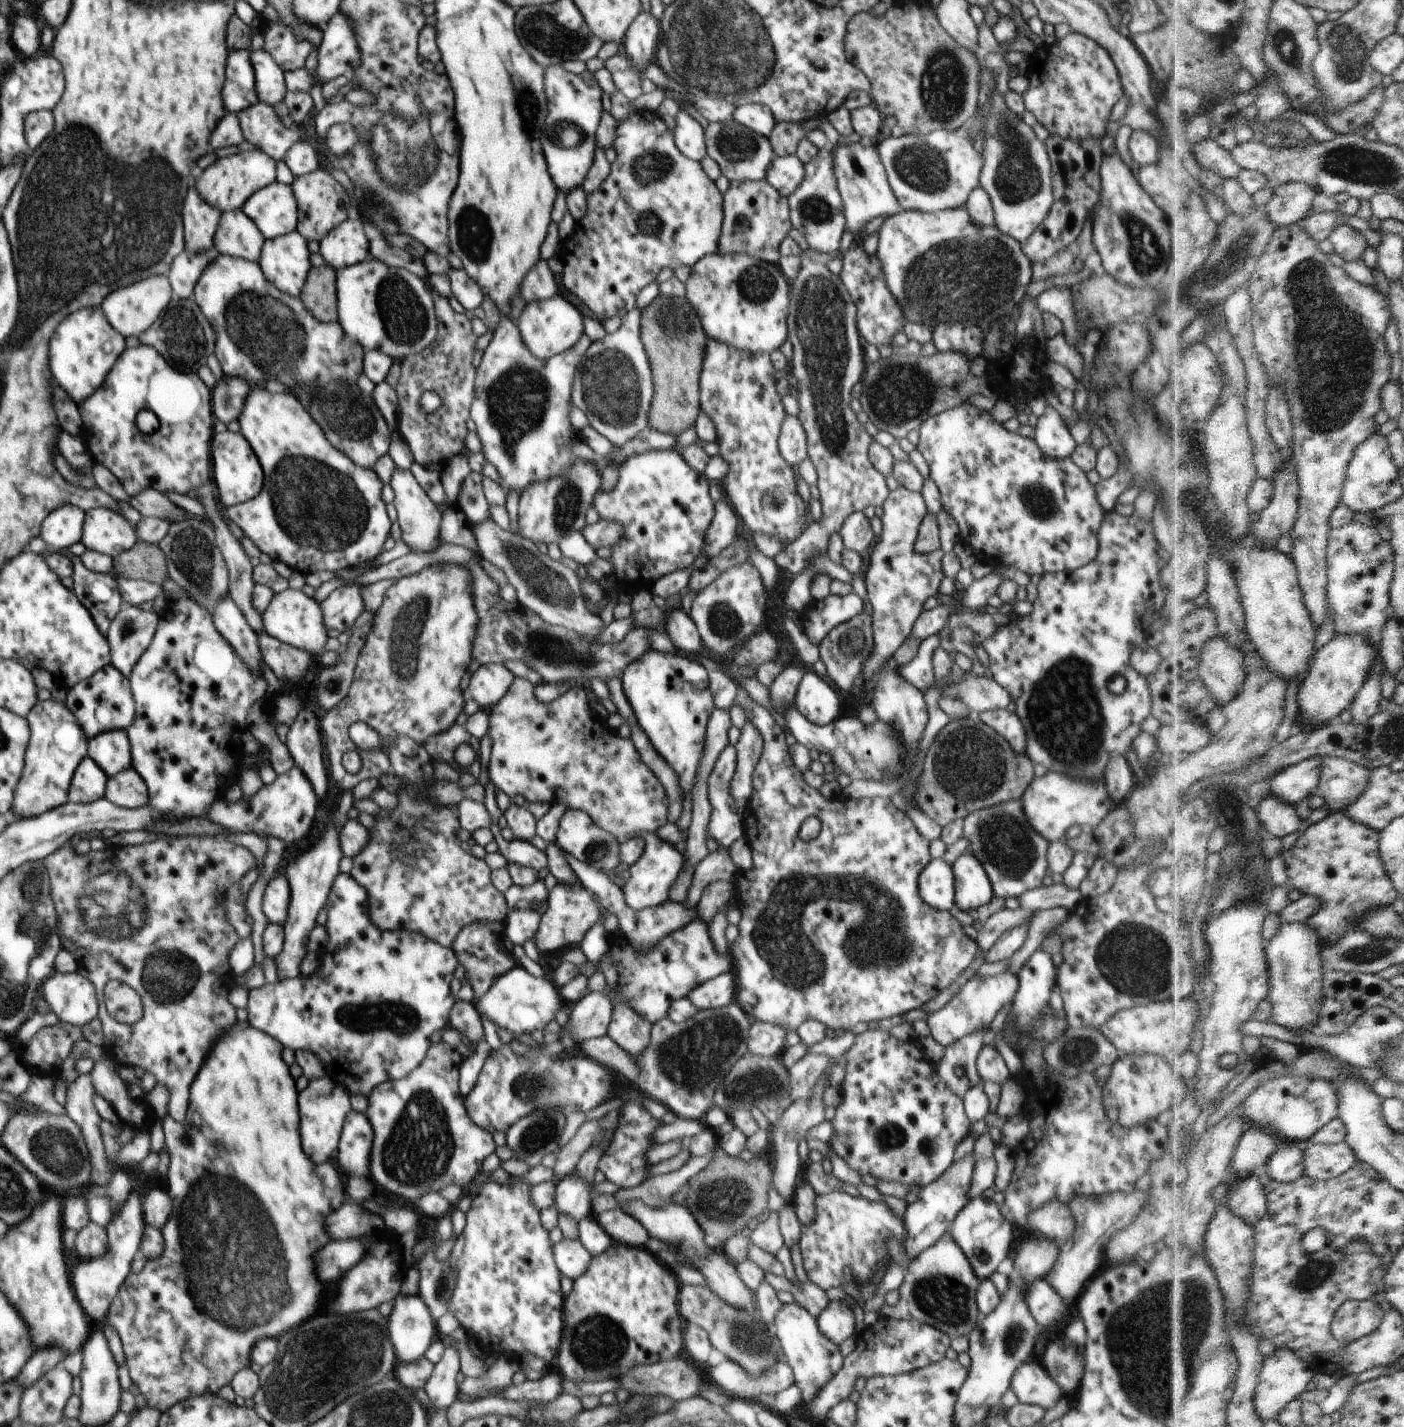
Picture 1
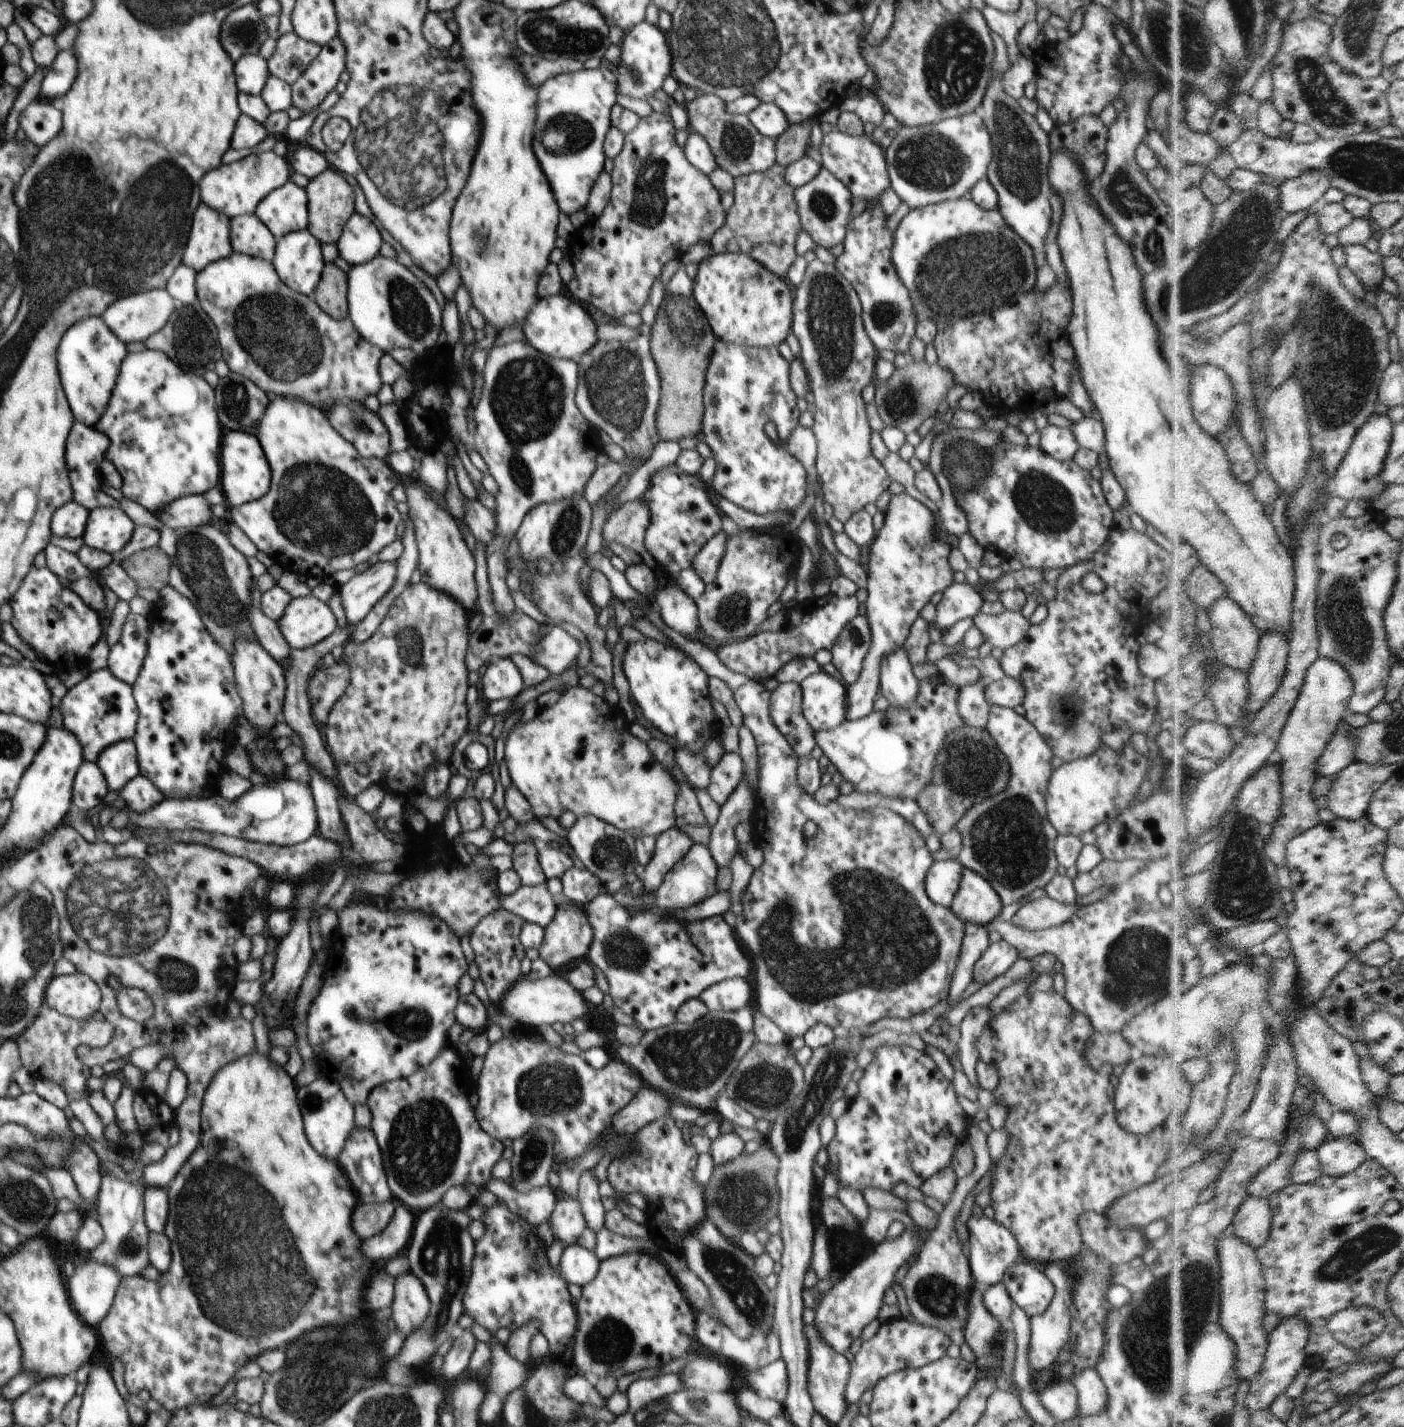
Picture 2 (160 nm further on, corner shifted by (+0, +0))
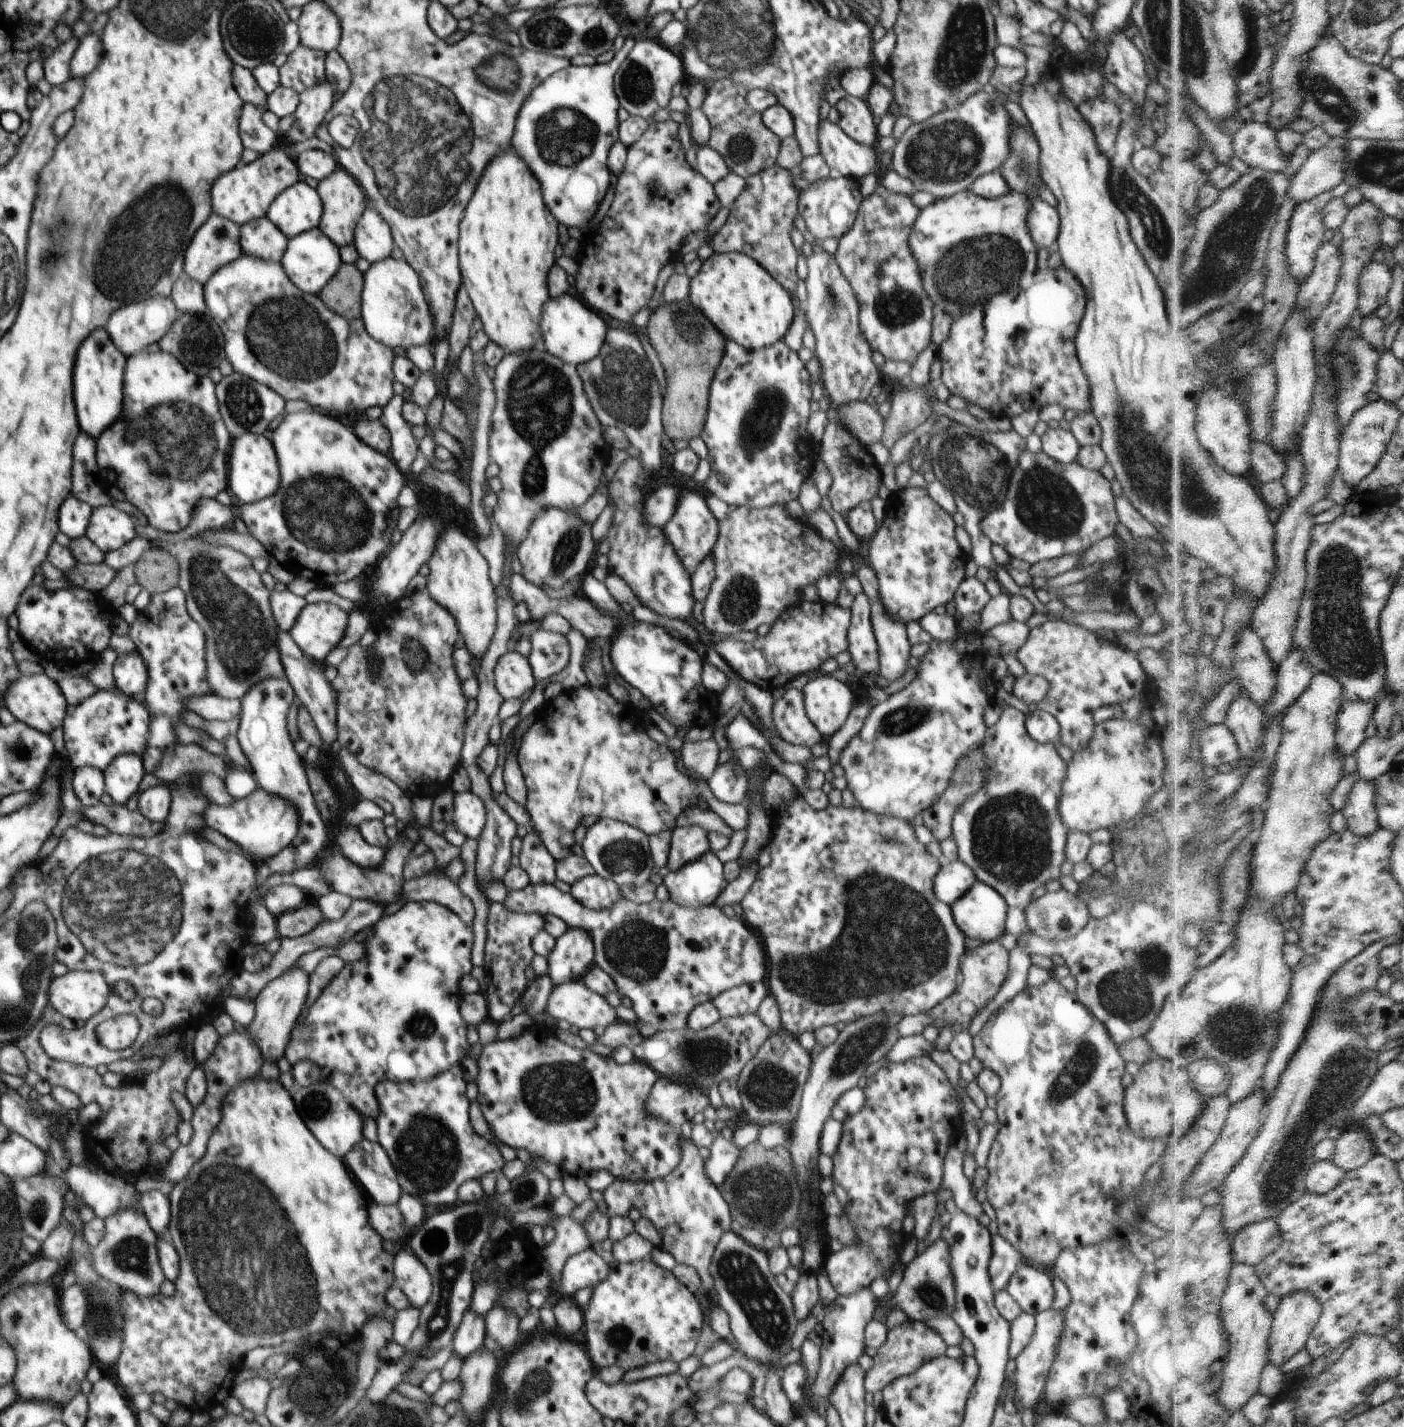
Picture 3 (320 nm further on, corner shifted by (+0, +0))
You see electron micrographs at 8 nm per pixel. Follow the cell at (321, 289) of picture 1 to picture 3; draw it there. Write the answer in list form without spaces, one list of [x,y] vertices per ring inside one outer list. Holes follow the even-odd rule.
[[[342,263],[337,273],[319,292],[321,302],[332,312],[343,316],[346,320],[361,318],[361,292],[363,291],[363,272],[353,263]]]

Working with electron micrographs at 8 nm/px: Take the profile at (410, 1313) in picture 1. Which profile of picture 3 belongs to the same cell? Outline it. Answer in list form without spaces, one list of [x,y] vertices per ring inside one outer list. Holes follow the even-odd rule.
[[[398,1248],[394,1252],[394,1285],[410,1299],[411,1306],[422,1308],[433,1291],[433,1282],[426,1265],[410,1250]]]

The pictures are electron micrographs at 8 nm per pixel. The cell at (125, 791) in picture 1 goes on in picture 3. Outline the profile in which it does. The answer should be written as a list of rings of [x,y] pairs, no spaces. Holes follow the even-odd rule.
[[[158,785],[141,792],[137,810],[150,822],[164,824],[171,807],[171,790],[166,785]]]

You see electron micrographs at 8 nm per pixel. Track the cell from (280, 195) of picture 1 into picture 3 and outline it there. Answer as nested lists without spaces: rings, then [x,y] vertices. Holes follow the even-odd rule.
[[[301,179],[282,191],[268,207],[267,216],[286,236],[295,236],[319,226],[323,202],[315,188]]]

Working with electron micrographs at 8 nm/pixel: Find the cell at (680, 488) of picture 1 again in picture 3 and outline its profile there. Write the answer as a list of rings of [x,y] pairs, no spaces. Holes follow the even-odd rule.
[[[681,489],[676,512],[662,530],[678,552],[683,565],[692,573],[706,557],[712,554],[719,534],[719,522],[710,512],[705,498],[698,493]]]

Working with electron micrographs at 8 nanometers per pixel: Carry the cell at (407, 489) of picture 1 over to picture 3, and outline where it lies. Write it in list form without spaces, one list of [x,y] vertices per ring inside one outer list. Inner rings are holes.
[[[451,524],[443,529],[434,554],[427,564],[430,567],[430,574],[427,576],[427,592],[454,617],[459,633],[464,638],[465,648],[470,651],[476,661],[481,661],[497,627],[497,594],[488,578],[488,562],[476,548],[476,543],[456,524]]]

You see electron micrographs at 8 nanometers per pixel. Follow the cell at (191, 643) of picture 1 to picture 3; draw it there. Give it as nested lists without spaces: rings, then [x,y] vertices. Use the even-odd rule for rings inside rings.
[[[176,586],[164,593],[151,595],[151,600],[151,605],[141,610],[136,620],[129,625],[127,633],[130,640],[135,642],[139,654],[144,659],[149,676],[146,692],[141,696],[142,704],[147,708],[151,720],[147,749],[142,756],[146,773],[153,773],[153,770],[159,765],[164,751],[171,744],[178,743],[174,732],[174,723],[181,720],[179,715],[182,710],[188,710],[183,706],[184,698],[212,694],[207,681],[206,637],[200,625],[187,613],[186,595],[179,586]]]

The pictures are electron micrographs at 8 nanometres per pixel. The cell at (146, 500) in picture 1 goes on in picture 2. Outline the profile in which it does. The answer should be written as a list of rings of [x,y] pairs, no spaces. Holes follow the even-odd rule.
[[[188,495],[170,503],[158,513],[154,513],[164,525],[171,529],[210,525],[212,509],[204,495]]]

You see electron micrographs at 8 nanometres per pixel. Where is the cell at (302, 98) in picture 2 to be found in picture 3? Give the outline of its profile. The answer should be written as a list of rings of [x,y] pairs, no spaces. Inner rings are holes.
[[[328,80],[299,93],[295,121],[288,131],[287,143],[294,144],[315,136],[326,113],[334,104],[334,94],[335,90]]]

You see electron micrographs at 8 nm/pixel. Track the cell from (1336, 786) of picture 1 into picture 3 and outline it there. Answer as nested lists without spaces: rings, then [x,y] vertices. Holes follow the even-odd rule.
[[[1361,778],[1342,811],[1350,830],[1358,835],[1369,837],[1383,828],[1379,819],[1376,795],[1377,780],[1368,782]]]

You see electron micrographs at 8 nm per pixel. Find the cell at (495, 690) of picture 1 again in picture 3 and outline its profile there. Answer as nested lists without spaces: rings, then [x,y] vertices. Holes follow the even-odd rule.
[[[507,651],[494,667],[495,687],[504,701],[520,698],[535,681],[528,657],[518,651]]]

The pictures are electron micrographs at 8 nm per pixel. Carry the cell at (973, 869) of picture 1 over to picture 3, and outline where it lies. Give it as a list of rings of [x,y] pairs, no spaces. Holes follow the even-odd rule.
[[[980,881],[951,904],[958,928],[979,944],[996,941],[1006,932],[1007,910],[1007,902],[1002,895]]]

